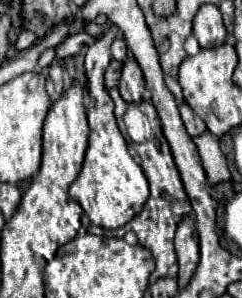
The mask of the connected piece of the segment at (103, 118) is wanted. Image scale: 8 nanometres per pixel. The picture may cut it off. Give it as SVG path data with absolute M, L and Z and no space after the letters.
M111 25L103 33L95 37L95 43L89 45L85 55L85 71L89 77L89 107L87 107L87 119L89 119L89 147L85 153L83 169L79 177L69 187L69 197L77 201L93 225L99 225L103 229L117 229L131 221L145 205L149 197L149 185L143 169L133 161L129 155L127 143L117 127L117 119L113 115L113 101L109 93L103 87L103 71L111 61L111 43L119 35L117 25Z

